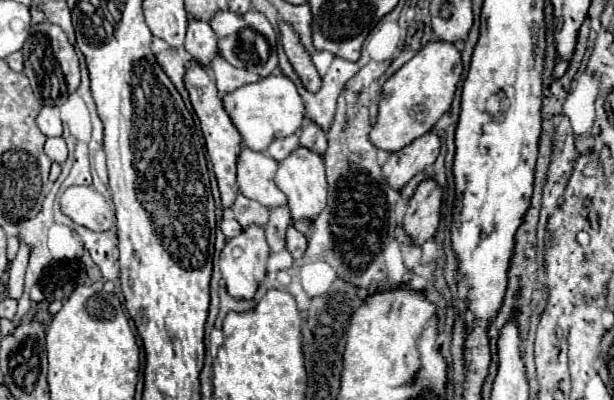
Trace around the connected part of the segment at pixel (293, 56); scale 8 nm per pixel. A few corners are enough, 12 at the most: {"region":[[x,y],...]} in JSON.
{"region":[[279,21],[283,49],[309,91],[321,77],[293,25]]}

